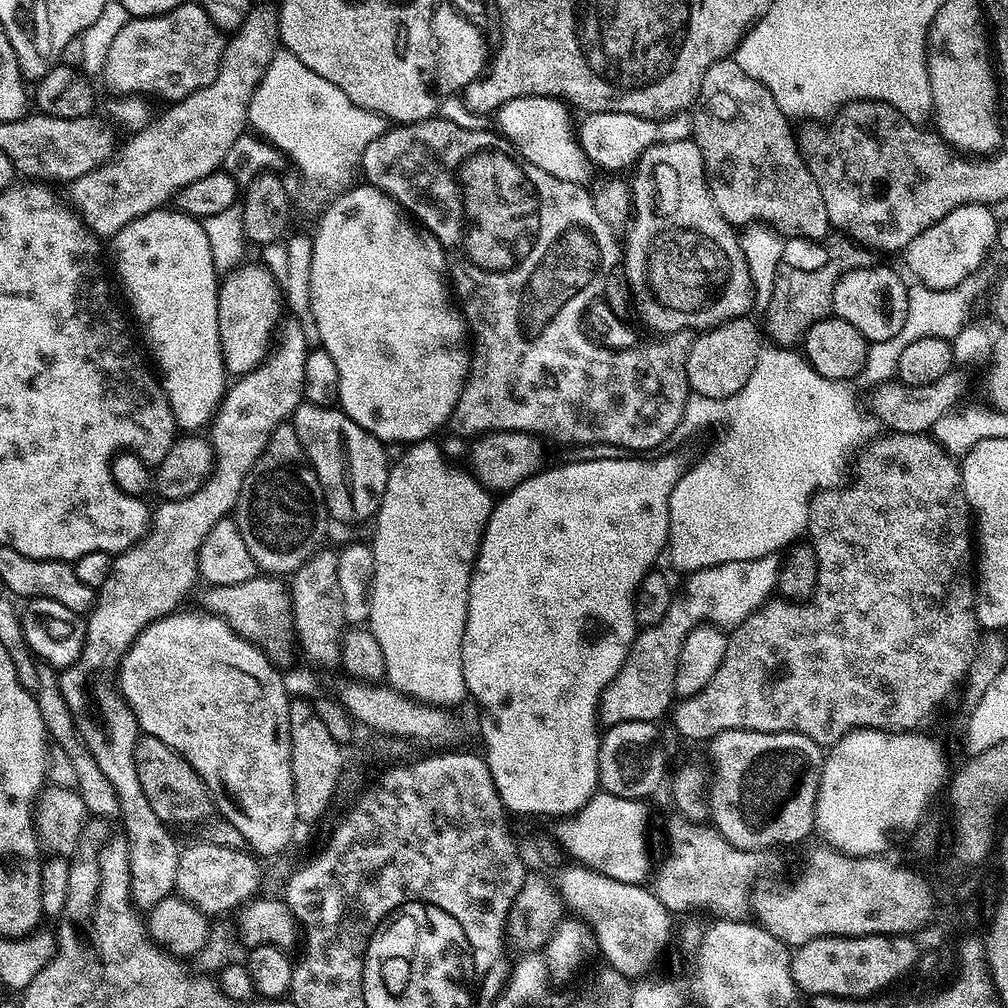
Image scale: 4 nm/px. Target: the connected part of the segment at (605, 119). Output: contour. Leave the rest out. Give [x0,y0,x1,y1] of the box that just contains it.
[578,111,693,170]

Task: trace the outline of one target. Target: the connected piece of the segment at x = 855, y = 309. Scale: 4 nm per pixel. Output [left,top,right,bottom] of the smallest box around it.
[832,268,909,344]

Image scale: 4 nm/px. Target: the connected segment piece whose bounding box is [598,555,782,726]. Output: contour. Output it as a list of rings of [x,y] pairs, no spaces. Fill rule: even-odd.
[[[779,555],[757,560],[726,562],[713,568],[703,568],[687,577],[684,589],[672,597],[670,608],[656,625],[637,631],[630,654],[618,674],[600,695],[598,720],[611,726],[623,720],[659,721],[664,711],[674,704],[674,674],[678,670],[678,654],[686,634],[700,624],[710,624],[721,630],[737,628],[752,612],[756,612],[776,592],[776,579],[782,563]]]

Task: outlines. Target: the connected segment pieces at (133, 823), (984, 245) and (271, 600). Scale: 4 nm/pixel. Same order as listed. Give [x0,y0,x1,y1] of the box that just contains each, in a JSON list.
[[59,318,310,910],[902,204,998,291],[203,574,294,666]]

